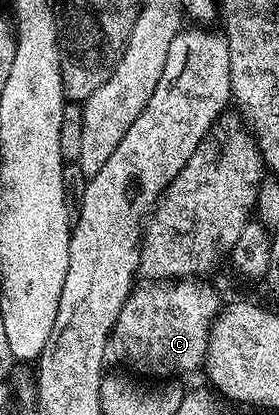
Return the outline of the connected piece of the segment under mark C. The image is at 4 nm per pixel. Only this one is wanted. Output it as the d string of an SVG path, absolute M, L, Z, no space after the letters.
M175 279L139 284L131 292L124 307L120 307L120 315L110 333L108 345L112 350L113 360L115 357L120 364L131 369L127 369L131 374L142 379L178 379L181 373L194 373L197 369L199 372L206 363L210 328L214 326L214 319L220 312L220 304L218 305L218 297L214 294L213 287L201 285L202 283L198 279Z

